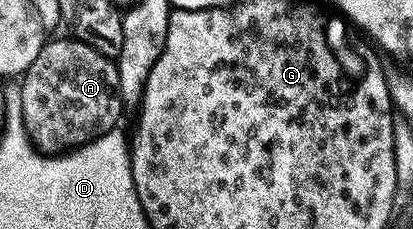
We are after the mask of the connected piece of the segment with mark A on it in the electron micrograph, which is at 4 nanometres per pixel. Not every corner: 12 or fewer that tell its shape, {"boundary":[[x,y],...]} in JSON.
{"boundary":[[44,42],[17,87],[32,145],[84,147],[120,126],[116,60]]}

